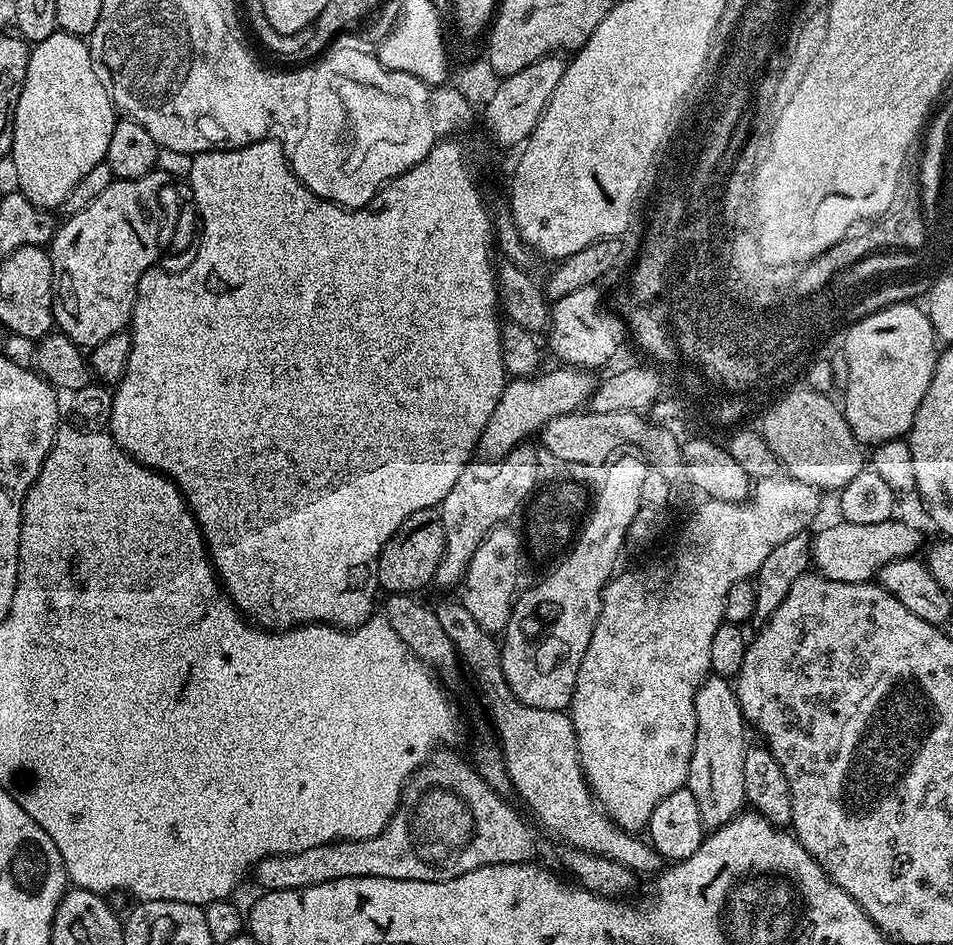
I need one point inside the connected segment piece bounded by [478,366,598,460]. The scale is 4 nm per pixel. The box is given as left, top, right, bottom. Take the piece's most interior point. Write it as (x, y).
(527, 404)

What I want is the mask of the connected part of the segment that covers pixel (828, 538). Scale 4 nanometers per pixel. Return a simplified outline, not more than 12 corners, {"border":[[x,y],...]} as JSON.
{"border":[[901,518],[845,520],[812,536],[812,564],[834,582],[869,583],[917,555]]}

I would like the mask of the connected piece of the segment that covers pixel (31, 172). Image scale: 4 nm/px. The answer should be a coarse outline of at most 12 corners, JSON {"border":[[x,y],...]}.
{"border":[[87,43],[29,51],[15,187],[59,209],[105,163],[118,109]]}

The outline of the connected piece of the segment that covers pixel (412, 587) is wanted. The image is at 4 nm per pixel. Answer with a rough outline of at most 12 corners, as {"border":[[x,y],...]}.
{"border":[[436,508],[410,514],[385,542],[385,593],[436,578],[445,531]]}

